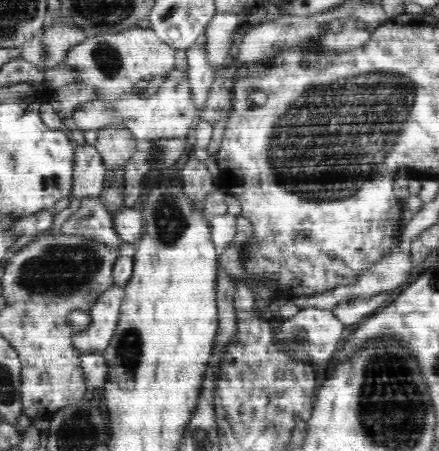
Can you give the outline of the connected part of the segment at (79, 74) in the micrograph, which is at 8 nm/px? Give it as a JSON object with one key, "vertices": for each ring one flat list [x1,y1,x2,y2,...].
{"vertices":[[137,25,120,33,101,33,84,38,67,52,67,57,54,69,48,69,46,81,54,91,66,85,89,83,94,86,97,98,114,101,124,93,135,93,136,84,142,80,152,80,155,76,167,74,175,69,176,51,163,42,150,28]]}

